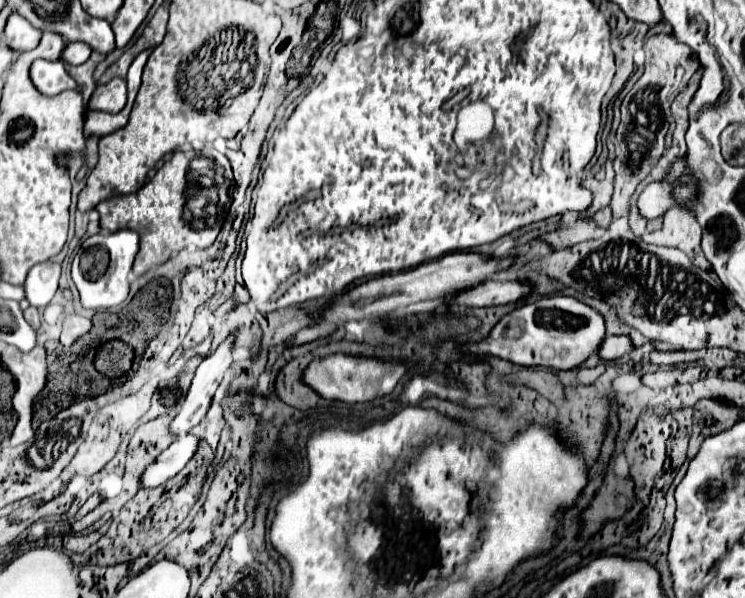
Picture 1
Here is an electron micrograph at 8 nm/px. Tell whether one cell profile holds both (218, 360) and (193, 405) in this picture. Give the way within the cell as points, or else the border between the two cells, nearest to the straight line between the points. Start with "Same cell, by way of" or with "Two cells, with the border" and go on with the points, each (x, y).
Same cell, by way of (203, 383)

